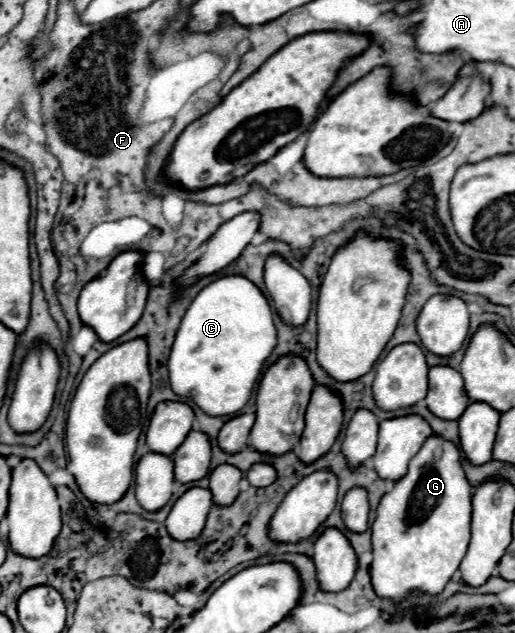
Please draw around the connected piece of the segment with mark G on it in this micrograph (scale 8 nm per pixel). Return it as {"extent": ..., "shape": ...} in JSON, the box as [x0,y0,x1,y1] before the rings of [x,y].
{"extent":[372,435,472,601],"shape":[[[430,435],[422,449],[410,459],[408,473],[398,479],[384,495],[378,505],[376,519],[372,523],[372,585],[380,597],[388,597],[394,601],[404,599],[410,591],[420,589],[428,595],[436,595],[444,589],[444,585],[456,573],[460,561],[466,555],[470,541],[470,519],[472,519],[472,485],[466,479],[466,473],[460,463],[460,451],[448,439],[440,439],[440,435]]]}

